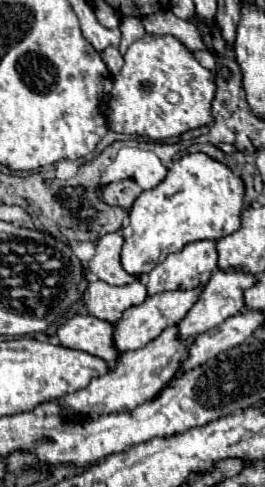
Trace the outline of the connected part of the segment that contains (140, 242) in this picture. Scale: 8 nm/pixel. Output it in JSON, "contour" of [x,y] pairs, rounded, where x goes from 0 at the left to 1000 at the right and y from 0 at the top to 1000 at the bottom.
{"contour":[[[766,314],[683,322],[675,331],[660,331],[645,339],[630,363],[585,388],[540,392],[502,413],[502,421],[487,429],[487,462],[457,470],[457,483],[472,491],[464,511],[457,511],[457,548],[487,565],[532,573],[532,569],[562,565],[562,556],[585,544],[615,540],[638,520],[668,520],[713,499],[766,495],[766,491],[819,495],[849,483],[887,478],[909,466],[902,437],[917,429],[917,400],[925,400],[917,372],[894,359],[879,359],[879,351],[864,343],[849,343],[842,335],[804,331]]]}

